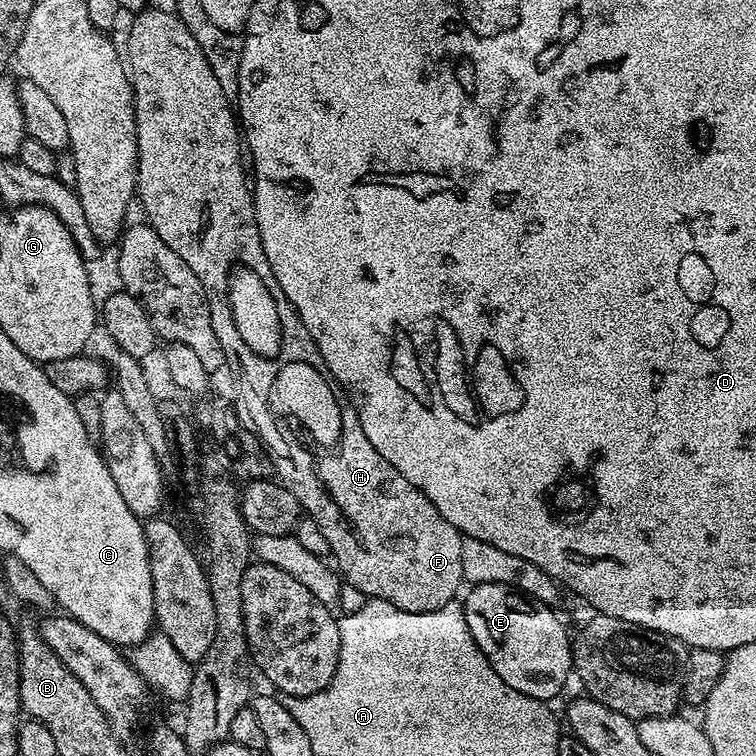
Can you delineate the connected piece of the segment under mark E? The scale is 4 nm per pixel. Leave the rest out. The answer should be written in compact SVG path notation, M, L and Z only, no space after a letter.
M474 584L467 590L468 597L462 600L466 626L470 626L470 634L490 666L494 666L494 674L506 686L514 686L518 694L552 702L574 672L570 632L568 636L563 622L552 613L555 611L505 584Z

